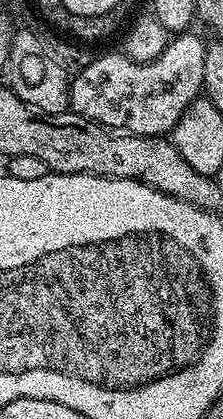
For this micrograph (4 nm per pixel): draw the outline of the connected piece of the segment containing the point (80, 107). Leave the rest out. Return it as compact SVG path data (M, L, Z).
M181 32L170 41L163 56L150 62L136 62L124 52L94 57L72 75L69 83L69 104L72 113L87 120L95 120L109 130L125 130L129 134L152 138L172 135L175 124L179 124L179 116L183 116L183 112L187 112L189 105L202 93L205 84L206 49L206 43L201 43L193 32Z

